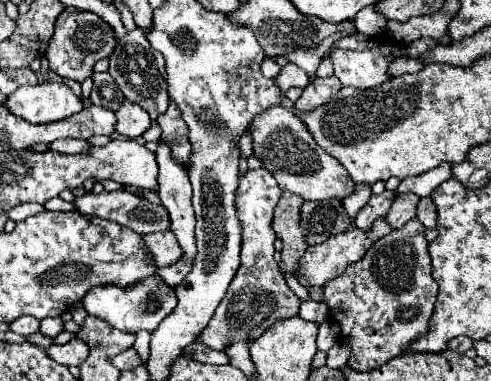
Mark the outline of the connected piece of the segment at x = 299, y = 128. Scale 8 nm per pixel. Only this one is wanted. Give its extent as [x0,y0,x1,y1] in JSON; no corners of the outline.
[250,106,354,200]

